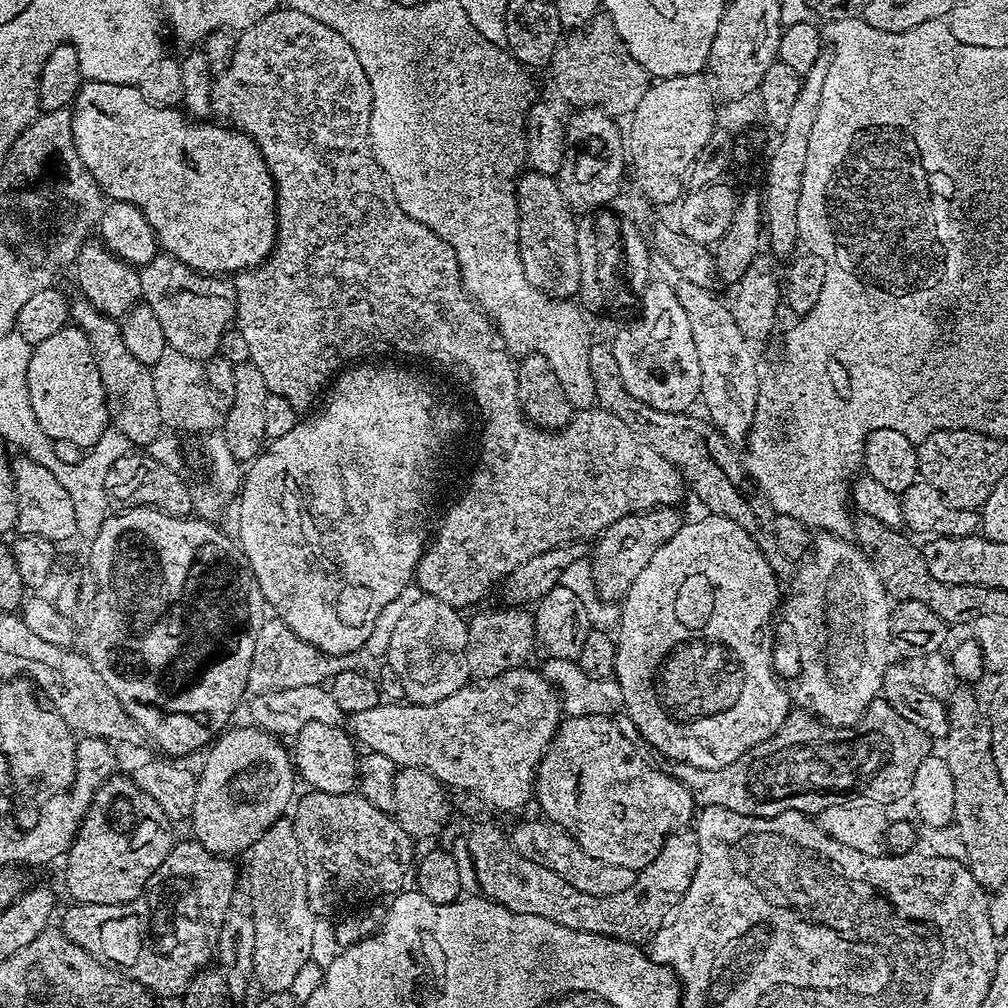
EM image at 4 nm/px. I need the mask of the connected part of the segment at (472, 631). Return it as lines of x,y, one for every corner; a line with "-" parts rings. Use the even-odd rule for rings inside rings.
488,608
468,620
468,671
473,677
500,676
511,668
519,668
537,647
536,618
524,608

